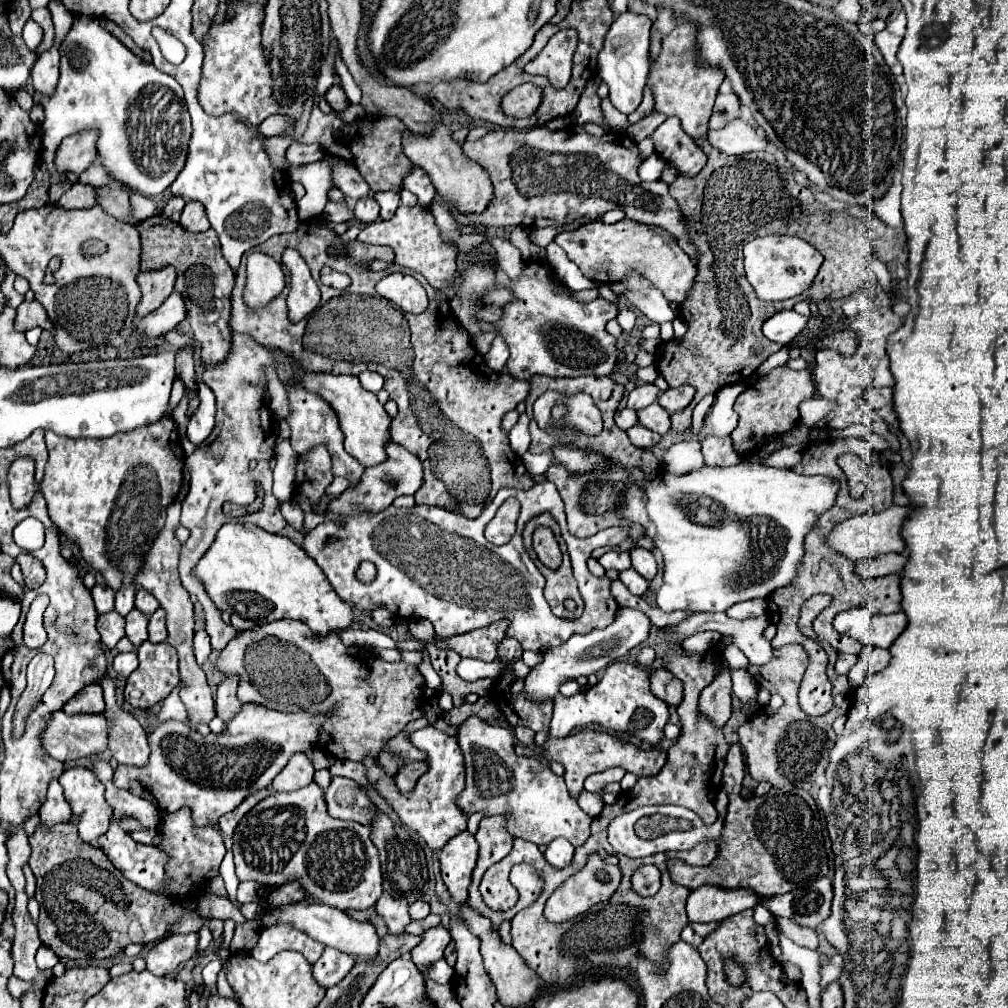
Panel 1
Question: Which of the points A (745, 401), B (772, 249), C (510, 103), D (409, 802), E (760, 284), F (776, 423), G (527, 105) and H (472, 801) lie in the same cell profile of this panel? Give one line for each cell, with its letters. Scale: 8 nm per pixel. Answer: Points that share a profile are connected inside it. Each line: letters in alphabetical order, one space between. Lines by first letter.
A F
B E
C G
D
H

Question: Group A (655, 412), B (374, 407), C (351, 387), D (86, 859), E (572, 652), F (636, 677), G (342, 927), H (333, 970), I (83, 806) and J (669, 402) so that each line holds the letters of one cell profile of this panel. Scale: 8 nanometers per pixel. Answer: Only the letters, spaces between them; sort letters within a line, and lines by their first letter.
A
B C
D
E
F
G
H
I
J

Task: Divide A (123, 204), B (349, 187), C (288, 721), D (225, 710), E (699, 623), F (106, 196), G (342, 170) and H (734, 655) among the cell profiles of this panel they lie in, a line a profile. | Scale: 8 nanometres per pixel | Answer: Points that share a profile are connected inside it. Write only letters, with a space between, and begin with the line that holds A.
A F
B G
C
D
E
H

